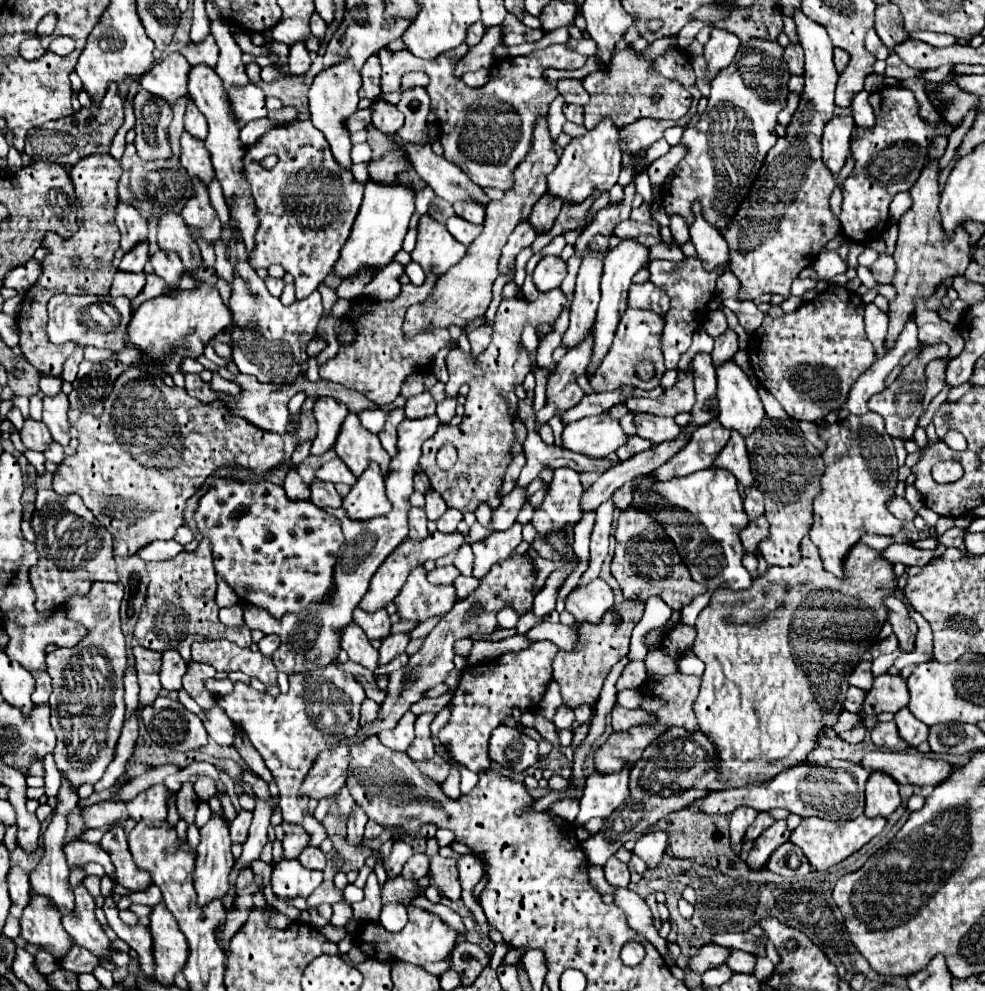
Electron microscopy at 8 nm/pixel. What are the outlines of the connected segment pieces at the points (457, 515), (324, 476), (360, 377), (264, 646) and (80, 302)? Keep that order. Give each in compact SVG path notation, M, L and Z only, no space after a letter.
M447 510L439 520L437 520L437 530L453 534L457 532L457 524L463 520L463 514L459 510Z
M333 458L333 460L325 462L325 464L317 470L315 476L321 478L321 480L325 480L325 482L333 482L333 484L345 482L345 484L349 484L349 486L353 486L355 480L357 480L355 474L351 474L351 470L347 470L347 466L345 466L345 462L343 462L341 458Z
M427 274L421 286L415 286L411 282L403 284L401 294L393 300L351 300L351 306L343 320L355 328L355 340L351 344L339 344L337 356L319 366L319 376L323 380L347 386L349 390L361 392L379 406L393 402L401 392L403 382L413 374L427 374L435 360L435 354L449 342L447 330L431 330L431 334L415 334L415 338L403 338L407 308L425 302L431 296L435 282L435 274Z
M271 634L271 636L263 636L261 640L259 640L259 652L261 654L265 654L265 656L271 656L277 648L279 648L279 638L277 638L277 634Z
M57 294L49 300L49 322L47 322L47 336L53 344L63 344L63 342L75 342L81 346L97 346L97 348L107 348L111 352L123 350L125 346L125 330L127 330L127 322L131 318L131 308L129 308L129 300L123 298L123 312L121 306L117 304L119 310L117 312L117 326L113 326L115 330L111 332L103 332L97 328L97 324L91 322L91 318L87 318L87 310L91 304L103 304L105 298L101 296L69 296L69 294Z

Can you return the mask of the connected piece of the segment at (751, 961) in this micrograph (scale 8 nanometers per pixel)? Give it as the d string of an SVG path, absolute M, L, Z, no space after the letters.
M731 948L731 958L727 958L727 966L729 966L733 972L751 974L753 968L755 968L755 958L753 958L753 954L749 954L749 952Z

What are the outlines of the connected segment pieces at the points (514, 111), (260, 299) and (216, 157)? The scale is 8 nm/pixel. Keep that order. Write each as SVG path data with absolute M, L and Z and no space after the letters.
M467 44L449 50L447 54L439 54L439 58L423 60L415 58L409 50L387 50L379 52L381 60L381 92L395 92L401 86L401 76L405 72L425 72L429 76L429 84L425 86L431 98L431 112L437 114L441 124L441 146L445 150L445 158L455 162L473 182L479 186L491 186L499 190L507 190L513 186L511 172L525 158L531 146L533 124L537 116L547 114L549 104L557 98L557 88L543 78L543 68L567 68L577 70L583 68L587 56L567 48L567 44L551 44L545 50L537 50L529 56L503 58L491 66L489 82L479 88L469 88L453 74L459 60L467 54Z
M229 222L229 262L233 266L233 290L229 298L229 308L233 312L233 330L231 346L233 346L233 362L239 372L253 374L259 382L287 384L299 376L299 364L307 360L307 344L317 330L317 322L323 314L321 294L315 290L303 300L295 300L291 306L283 306L279 298L271 296L265 288L265 282L255 274L255 270L247 262L247 252L243 250L243 242L239 242L239 230L235 230L235 222Z
M207 64L191 66L191 70L189 70L189 94L195 102L195 106L205 114L205 118L209 122L209 136L205 138L205 146L211 152L215 176L219 178L219 182L223 186L223 194L227 198L231 218L235 218L239 222L241 240L245 242L247 250L251 250L253 248L253 236L255 236L255 230L257 230L257 218L253 214L255 206L253 206L249 186L247 186L245 178L241 176L241 170L243 170L241 158L245 154L245 146L239 140L239 128L241 126L231 120L229 108L227 108L227 96L223 92L223 82L219 82L219 76L215 74L215 70L211 66L207 66Z

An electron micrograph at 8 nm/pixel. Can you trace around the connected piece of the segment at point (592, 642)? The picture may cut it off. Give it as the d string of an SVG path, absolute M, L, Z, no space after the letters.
M639 598L623 600L621 604L615 604L607 614L603 614L601 622L591 626L589 622L575 622L579 640L573 650L559 650L553 660L553 680L561 688L563 704L569 708L577 708L581 704L595 704L599 698L599 692L603 688L605 676L609 670L619 662L621 656L629 654L629 640L631 630L641 620L645 612L645 602Z

